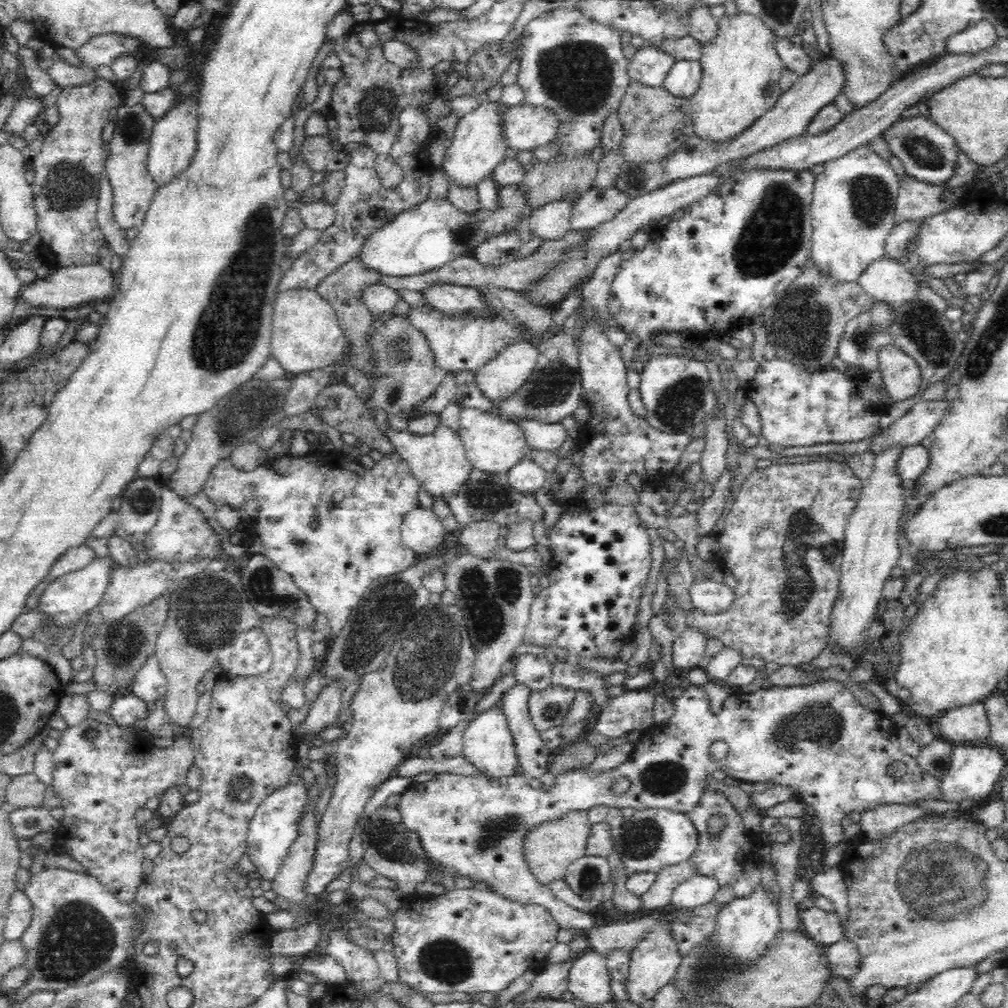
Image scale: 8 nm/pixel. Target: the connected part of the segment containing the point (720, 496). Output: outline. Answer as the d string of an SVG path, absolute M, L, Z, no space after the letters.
M724 471L716 480L714 494L706 499L704 505L698 510L698 534L709 534L714 522L719 518L722 508L728 500L729 485L731 483L731 473Z

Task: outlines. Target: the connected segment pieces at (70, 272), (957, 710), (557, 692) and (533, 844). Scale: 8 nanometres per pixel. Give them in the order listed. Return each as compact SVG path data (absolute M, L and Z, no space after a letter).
M70 265L51 269L48 276L36 277L34 282L21 284L19 297L32 313L51 314L54 309L75 308L89 300L106 300L114 282L114 273L100 265Z
M979 702L950 707L937 712L935 716L925 719L928 730L932 731L936 739L947 739L953 744L984 742L989 736L988 721L986 721L984 707Z
M552 684L542 692L530 691L525 707L532 727L539 732L556 726L574 697L575 690Z
M572 813L568 817L552 824L544 824L538 830L534 830L526 840L526 859L532 867L532 871L540 882L549 884L562 879L566 874L566 868L572 862L588 856L588 838L592 830L592 823L587 813Z

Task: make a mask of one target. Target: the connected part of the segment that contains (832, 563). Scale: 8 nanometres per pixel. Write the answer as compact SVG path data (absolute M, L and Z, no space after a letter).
M791 459L788 461L770 461L764 464L760 469L750 472L746 481L740 482L740 489L736 490L734 504L724 519L724 526L720 528L720 548L728 554L726 566L732 572L736 579L736 586L732 588L731 603L717 613L691 609L687 611L687 628L697 630L704 638L718 637L722 639L724 645L734 645L744 653L744 657L761 657L766 661L775 661L779 665L792 665L803 667L804 663L812 657L815 657L823 640L821 636L825 631L825 624L830 614L830 607L834 600L841 574L841 560L843 557L843 542L847 530L848 522L855 516L859 508L860 500L863 498L864 482L858 479L852 470L844 464L834 461L819 462L816 459Z

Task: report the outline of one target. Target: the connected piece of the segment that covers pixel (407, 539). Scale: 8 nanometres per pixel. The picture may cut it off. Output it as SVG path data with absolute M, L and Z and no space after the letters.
M418 503L418 506L404 512L401 531L404 543L419 555L425 555L442 542L446 528L430 508Z

